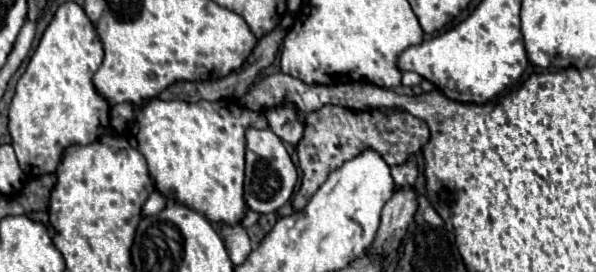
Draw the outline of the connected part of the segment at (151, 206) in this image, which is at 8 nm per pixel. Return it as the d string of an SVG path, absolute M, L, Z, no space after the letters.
M154 190L152 194L150 194L150 198L146 200L146 204L144 204L144 208L142 208L142 214L144 216L150 216L150 214L158 214L164 206L168 206L170 204L170 200L162 194L162 192L158 192L158 190Z

